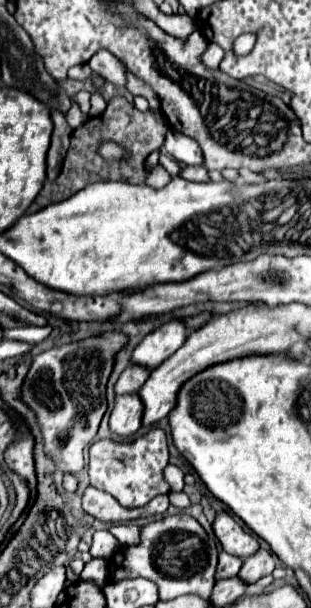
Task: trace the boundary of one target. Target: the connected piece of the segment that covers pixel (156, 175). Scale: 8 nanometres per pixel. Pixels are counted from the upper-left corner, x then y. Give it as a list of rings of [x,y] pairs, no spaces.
[[[156,165],[156,167],[150,171],[148,179],[146,179],[146,183],[148,183],[150,187],[164,187],[168,181],[170,181],[170,175],[168,175],[168,171],[166,171],[162,165]]]

